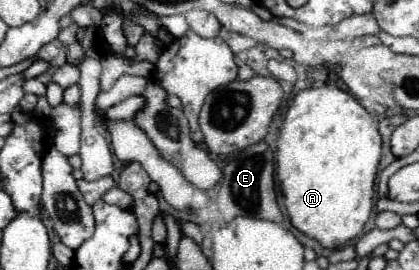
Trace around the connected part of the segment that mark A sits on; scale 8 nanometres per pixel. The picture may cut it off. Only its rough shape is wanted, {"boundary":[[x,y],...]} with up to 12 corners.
{"boundary":[[337,85],[303,89],[276,139],[293,227],[331,249],[373,209],[381,135]]}

